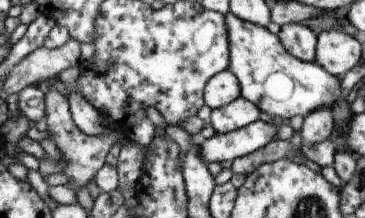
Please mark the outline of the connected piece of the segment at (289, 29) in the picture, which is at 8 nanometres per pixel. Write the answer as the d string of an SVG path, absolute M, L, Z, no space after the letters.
M285 24L276 38L286 52L303 62L315 61L316 35L303 24Z

